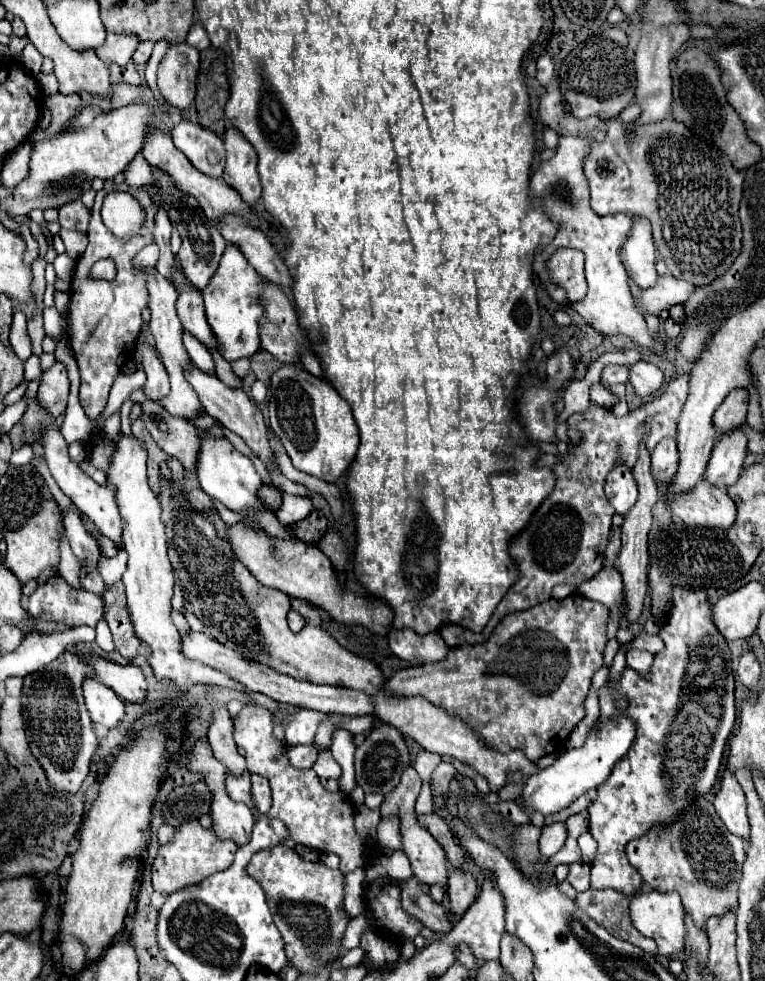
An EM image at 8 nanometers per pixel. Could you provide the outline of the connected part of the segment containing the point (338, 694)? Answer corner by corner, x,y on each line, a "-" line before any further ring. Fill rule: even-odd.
190,629
188,633
182,633
180,637
182,637
182,655
186,659
214,667
214,669
226,673
230,679
242,683
246,689
264,693
278,703
288,703
288,705
298,705
298,707
308,707
308,709
338,713
338,715
352,715
352,717
372,713
372,697
368,693
338,687
338,685
332,687
332,685
310,685
308,681
294,681
292,677
286,677
284,673
278,673
278,671
270,669
268,665
262,665
258,661
250,661
248,657
242,657
242,653
228,649
226,645
212,639
208,633
196,633

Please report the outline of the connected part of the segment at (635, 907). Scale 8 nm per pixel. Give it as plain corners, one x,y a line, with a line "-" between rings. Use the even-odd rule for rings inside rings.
650,891
650,893
638,893
630,899
630,919
632,925
644,935
652,937
658,945
658,955
662,957
674,957
682,951
682,945
686,941
686,925
684,925
684,905
678,897
678,893
660,893
660,891

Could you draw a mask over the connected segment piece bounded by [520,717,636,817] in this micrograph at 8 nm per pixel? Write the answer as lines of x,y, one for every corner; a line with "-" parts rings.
620,717
620,719
610,719
606,723
596,723
594,729
588,733
586,743
578,749
568,749
564,751
550,767
534,773
528,777
524,791
520,795
522,799
522,809
528,817
532,817
532,813
542,813
544,817
550,817
566,807
570,807
580,795
584,795
588,789
598,787
612,771
614,763
618,759
622,759
626,755
626,751
630,749
632,741
634,741
634,721
628,717

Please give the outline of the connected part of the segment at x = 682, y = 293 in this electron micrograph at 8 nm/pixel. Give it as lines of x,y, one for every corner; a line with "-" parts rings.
664,275
658,279
658,283
650,289
642,289
638,297
634,297
638,311
642,315
660,315
660,311
670,309
676,303
686,303
690,293
694,291
694,285
674,279
670,275

